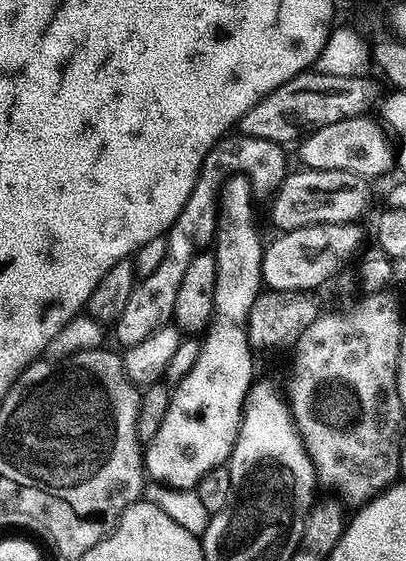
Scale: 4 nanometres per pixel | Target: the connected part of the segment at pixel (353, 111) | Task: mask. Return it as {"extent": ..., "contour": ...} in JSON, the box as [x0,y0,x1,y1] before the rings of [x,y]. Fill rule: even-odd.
{"extent":[237,71,367,146],"contour":[[[308,71],[289,79],[269,95],[265,95],[238,123],[237,129],[244,137],[269,139],[286,146],[287,141],[298,142],[308,131],[325,127],[329,123],[358,117],[367,105],[367,85],[362,76],[338,77],[322,71]]]}

